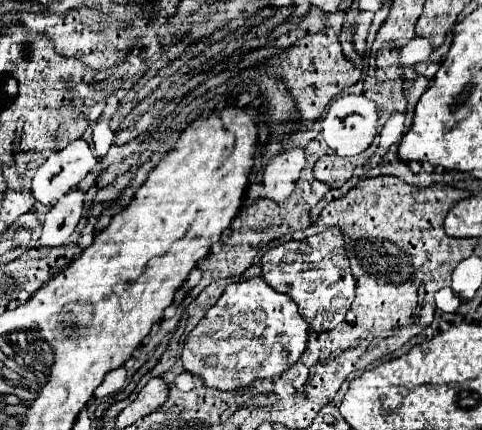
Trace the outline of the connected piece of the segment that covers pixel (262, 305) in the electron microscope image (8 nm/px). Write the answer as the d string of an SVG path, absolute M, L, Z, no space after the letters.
M262 278L228 284L218 302L188 334L182 366L198 376L206 388L236 390L258 378L272 378L288 370L304 354L310 326L300 318L290 296L272 290Z

